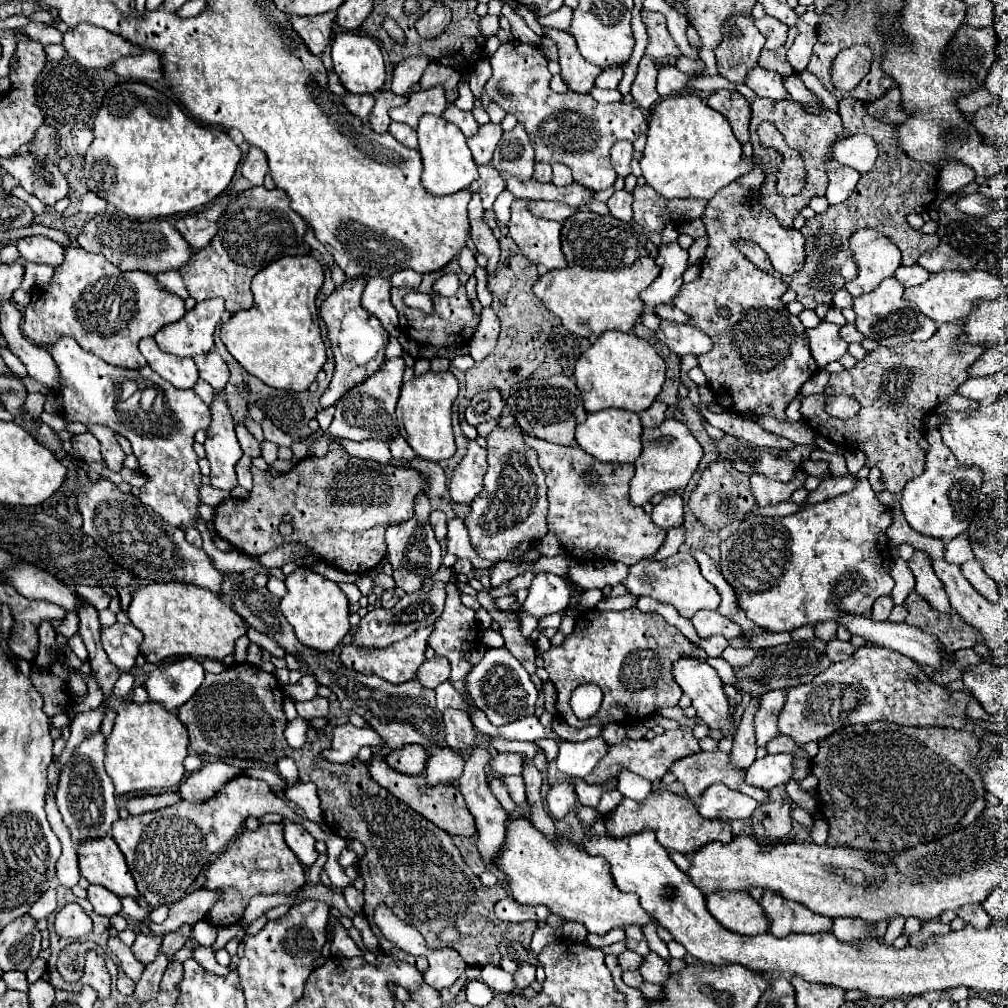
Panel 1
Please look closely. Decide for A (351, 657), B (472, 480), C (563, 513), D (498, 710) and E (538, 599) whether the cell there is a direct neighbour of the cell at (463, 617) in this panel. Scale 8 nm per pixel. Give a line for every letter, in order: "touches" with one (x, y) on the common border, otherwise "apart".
A: touches (429, 635)
B: apart
C: apart
D: touches (464, 686)
E: apart

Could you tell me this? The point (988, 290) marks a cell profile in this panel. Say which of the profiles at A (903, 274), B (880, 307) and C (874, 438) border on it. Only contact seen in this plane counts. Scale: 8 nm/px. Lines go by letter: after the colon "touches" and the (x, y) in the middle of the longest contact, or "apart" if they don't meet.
A: touches (919, 284)
B: touches (917, 308)
C: touches (947, 322)

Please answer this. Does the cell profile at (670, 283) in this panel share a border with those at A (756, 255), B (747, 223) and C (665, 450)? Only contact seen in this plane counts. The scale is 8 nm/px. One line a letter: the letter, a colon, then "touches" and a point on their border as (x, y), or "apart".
A: apart
B: touches (677, 293)
C: apart

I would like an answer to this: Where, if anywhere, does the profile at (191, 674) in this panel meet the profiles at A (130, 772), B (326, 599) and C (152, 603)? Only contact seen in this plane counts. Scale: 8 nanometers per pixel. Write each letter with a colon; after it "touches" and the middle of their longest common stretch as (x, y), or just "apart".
A: touches (162, 705)
B: apart
C: touches (191, 658)

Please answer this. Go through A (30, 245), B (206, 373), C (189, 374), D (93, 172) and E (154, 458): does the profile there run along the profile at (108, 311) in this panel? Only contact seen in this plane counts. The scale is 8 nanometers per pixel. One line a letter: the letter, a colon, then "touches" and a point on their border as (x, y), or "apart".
A: touches (63, 258)
B: apart
C: touches (139, 349)
D: apart
E: touches (95, 354)

